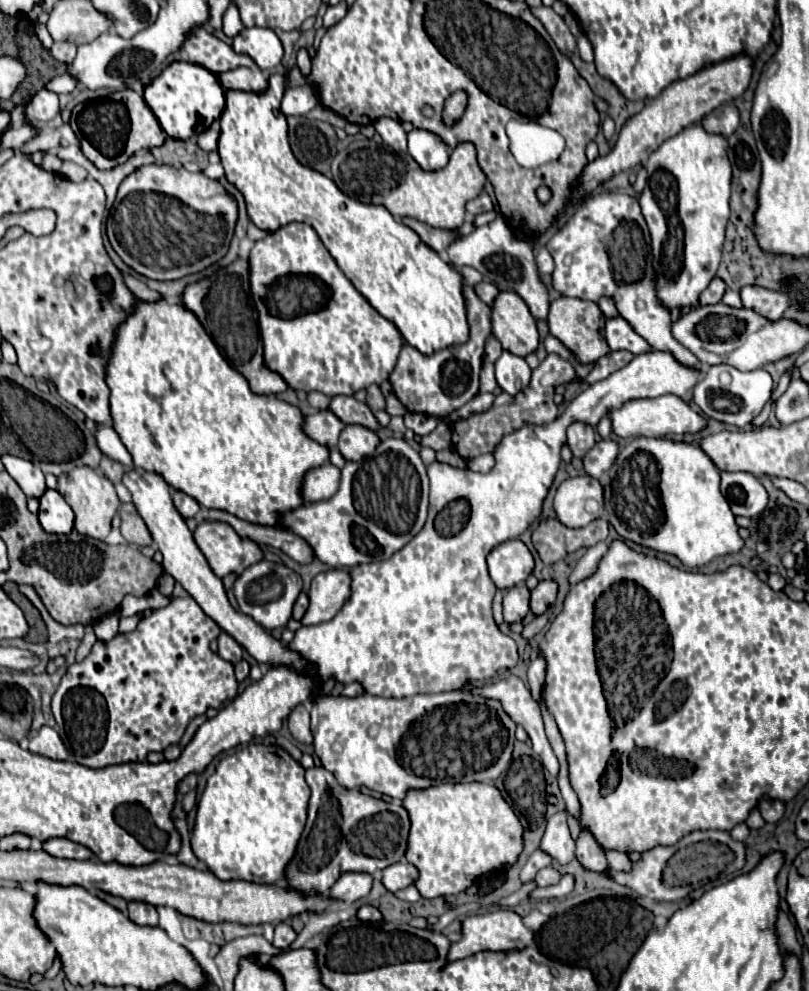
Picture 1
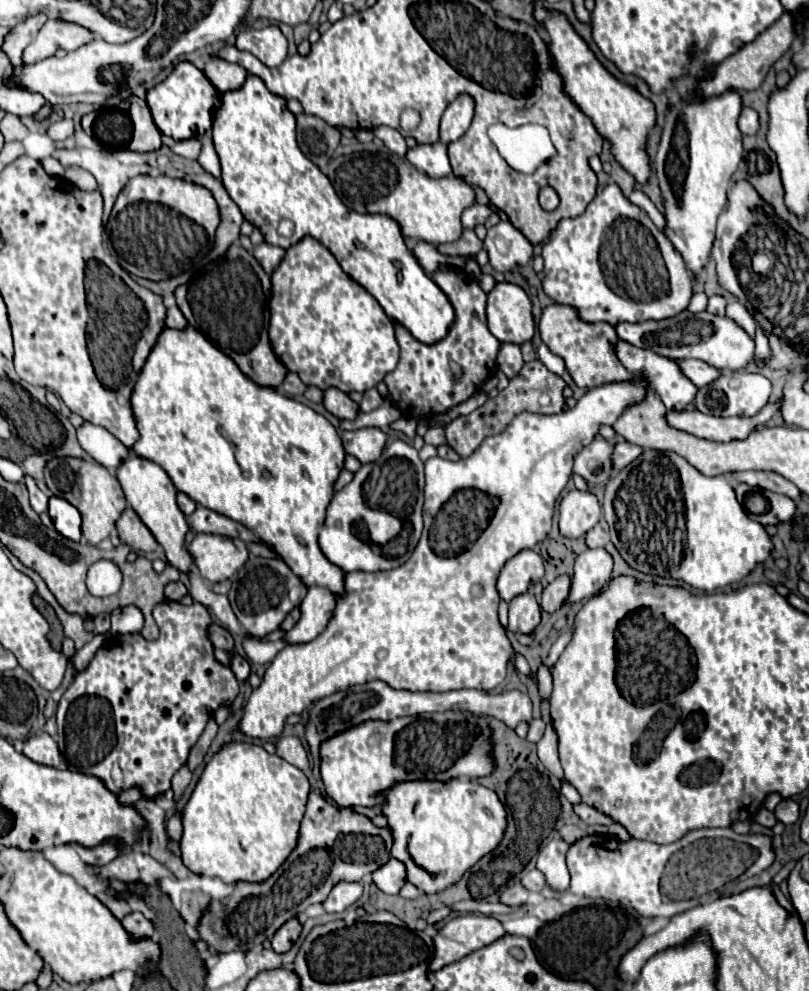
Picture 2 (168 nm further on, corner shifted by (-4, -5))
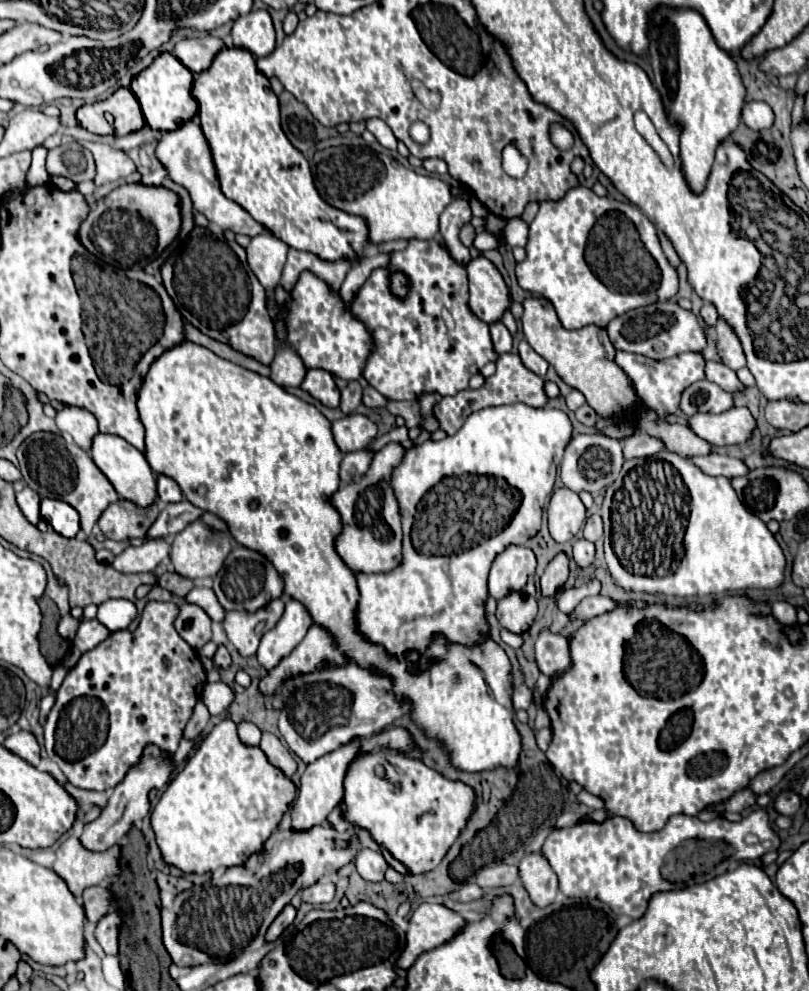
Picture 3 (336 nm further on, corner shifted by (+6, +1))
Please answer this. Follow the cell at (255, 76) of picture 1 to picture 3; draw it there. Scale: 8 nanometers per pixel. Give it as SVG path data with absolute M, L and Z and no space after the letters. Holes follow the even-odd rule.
M201 36L201 38L185 38L175 46L175 56L191 70L197 78L207 66L211 66L215 54L223 50L225 44L221 38L215 36Z

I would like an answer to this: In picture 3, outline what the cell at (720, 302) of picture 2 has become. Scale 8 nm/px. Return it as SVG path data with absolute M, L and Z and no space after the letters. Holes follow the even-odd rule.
M705 302L705 304L703 304L703 308L701 308L701 318L705 320L707 326L715 326L719 314L717 314L715 306L711 306L711 302Z

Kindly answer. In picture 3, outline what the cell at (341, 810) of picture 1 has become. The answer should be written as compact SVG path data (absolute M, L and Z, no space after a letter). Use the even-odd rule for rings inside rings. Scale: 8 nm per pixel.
M281 826L273 836L265 842L265 848L261 854L251 856L243 866L239 868L227 868L219 876L209 878L205 884L197 884L191 890L181 892L171 908L161 908L161 920L163 920L163 944L167 952L171 954L173 962L177 966L197 966L205 962L229 962L237 958L245 944L249 944L255 934L259 932L259 926L271 924L277 914L291 902L291 898L307 888L319 882L323 876L333 876L349 864L357 856L357 842L359 836L355 828L349 828L345 832L337 832L333 826L313 826L311 830L291 830L289 826Z

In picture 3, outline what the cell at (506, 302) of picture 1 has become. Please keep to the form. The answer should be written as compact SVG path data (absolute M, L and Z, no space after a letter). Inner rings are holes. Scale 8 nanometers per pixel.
M483 256L471 260L465 268L467 268L467 274L469 274L469 308L473 310L473 314L477 318L481 318L487 324L499 322L503 318L503 312L509 308L509 290L507 290L507 284L505 284L503 276Z

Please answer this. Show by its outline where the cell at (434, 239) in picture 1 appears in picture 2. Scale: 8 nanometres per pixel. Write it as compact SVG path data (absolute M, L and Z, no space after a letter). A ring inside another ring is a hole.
M465 230L461 234L461 238L451 242L451 244L439 244L437 246L437 250L445 256L469 256L469 254L477 254L481 248L483 248L483 244L475 236L473 230Z

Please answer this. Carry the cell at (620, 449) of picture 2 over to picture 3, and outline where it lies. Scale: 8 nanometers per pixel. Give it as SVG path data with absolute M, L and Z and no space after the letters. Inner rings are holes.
M639 432L623 438L621 444L623 444L625 458L647 458L647 456L653 456L663 450L663 444L657 438L651 438L647 434L639 434Z

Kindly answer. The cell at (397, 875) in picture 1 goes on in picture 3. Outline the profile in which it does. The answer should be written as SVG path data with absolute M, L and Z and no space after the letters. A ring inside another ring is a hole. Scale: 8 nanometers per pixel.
M365 848L365 850L361 850L357 854L355 866L357 866L359 876L365 878L367 882L383 882L385 880L385 870L389 868L389 864L385 862L383 854L381 852L373 852L369 848Z

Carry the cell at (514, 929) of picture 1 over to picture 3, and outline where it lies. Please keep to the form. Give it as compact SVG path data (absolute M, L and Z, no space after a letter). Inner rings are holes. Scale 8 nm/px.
M421 904L409 918L407 946L397 966L405 970L411 968L419 954L435 950L435 946L443 946L443 942L451 942L465 924L463 916L443 904Z

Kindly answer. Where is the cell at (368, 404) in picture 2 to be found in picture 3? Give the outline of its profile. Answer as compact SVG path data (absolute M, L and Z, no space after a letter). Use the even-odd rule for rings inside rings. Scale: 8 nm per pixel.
M357 380L349 382L347 388L341 390L341 410L345 414L351 414L353 410L357 410L361 406L361 396L363 396L361 384Z

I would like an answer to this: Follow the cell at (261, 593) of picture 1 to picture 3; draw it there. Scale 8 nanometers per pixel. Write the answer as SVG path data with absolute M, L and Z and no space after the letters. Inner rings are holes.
M235 544L231 554L227 556L223 568L213 578L213 592L217 594L217 598L225 610L251 612L251 610L261 610L263 606L267 606L267 602L283 596L283 578L279 576L275 566L271 566L271 562L263 554L259 554L251 548L245 548L241 544Z

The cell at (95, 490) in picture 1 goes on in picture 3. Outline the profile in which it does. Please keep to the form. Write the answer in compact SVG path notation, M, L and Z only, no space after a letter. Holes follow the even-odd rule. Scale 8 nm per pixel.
M37 432L31 434L17 450L19 456L19 470L23 474L23 480L29 488L33 488L41 498L57 498L67 504L71 504L79 516L81 516L81 530L91 536L91 528L97 524L103 510L119 500L119 494L111 486L111 482L105 478L105 474L91 462L91 456L81 450L77 444L67 442L65 436L55 436L49 432Z

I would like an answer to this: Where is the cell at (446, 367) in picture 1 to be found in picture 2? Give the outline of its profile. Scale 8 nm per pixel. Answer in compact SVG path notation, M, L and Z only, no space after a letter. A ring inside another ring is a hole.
M445 268L431 272L429 278L449 298L455 310L455 320L447 336L437 340L435 344L419 342L399 322L393 322L401 356L397 368L383 378L383 382L389 388L389 396L397 404L401 414L415 420L433 414L443 414L449 408L471 398L495 370L495 358L501 346L501 342L487 328L485 316L487 294L481 290L479 282L473 276L459 268Z

